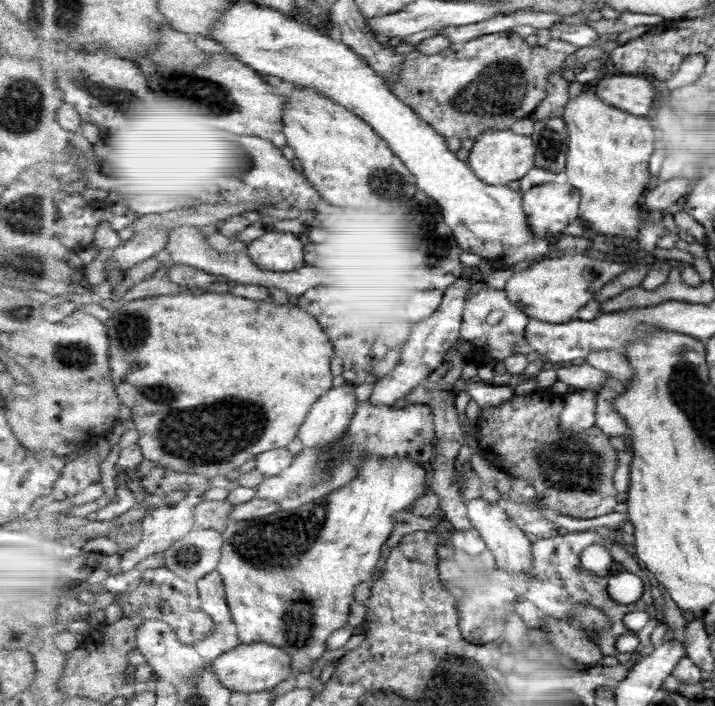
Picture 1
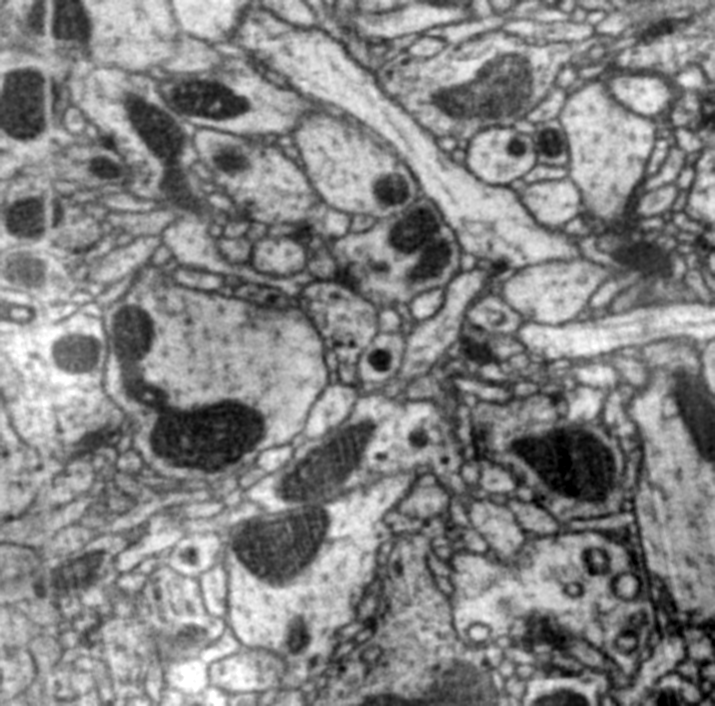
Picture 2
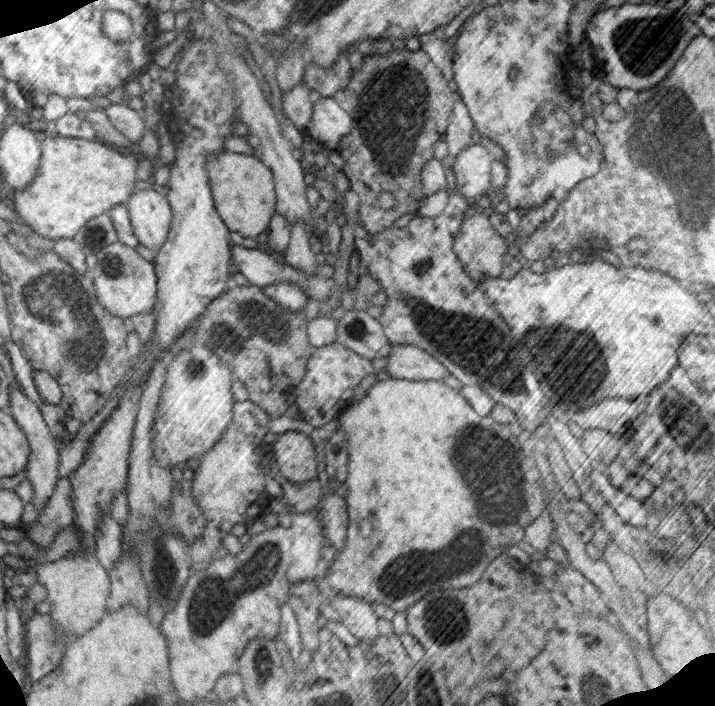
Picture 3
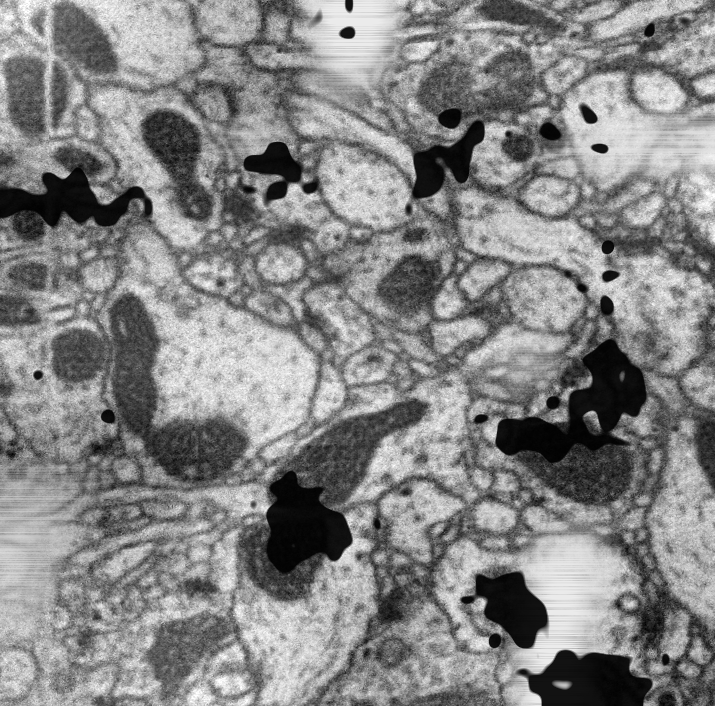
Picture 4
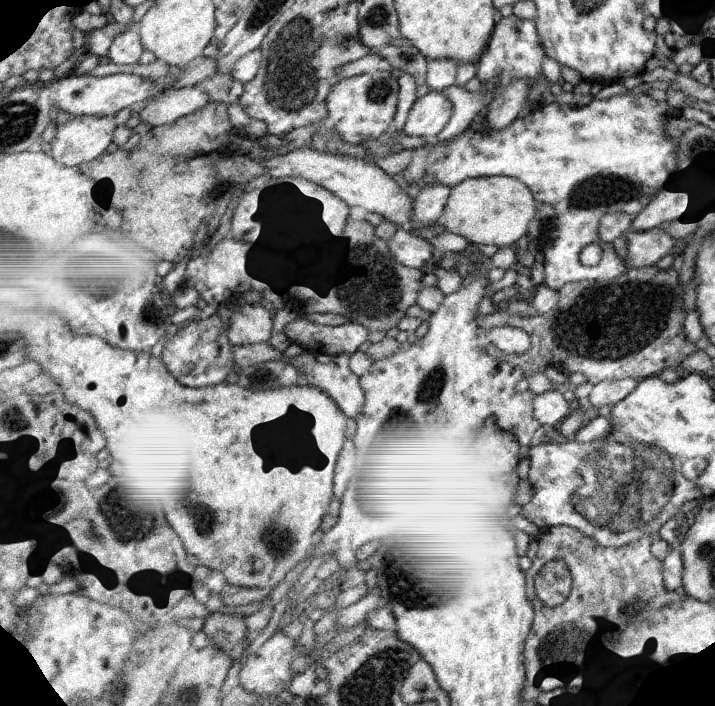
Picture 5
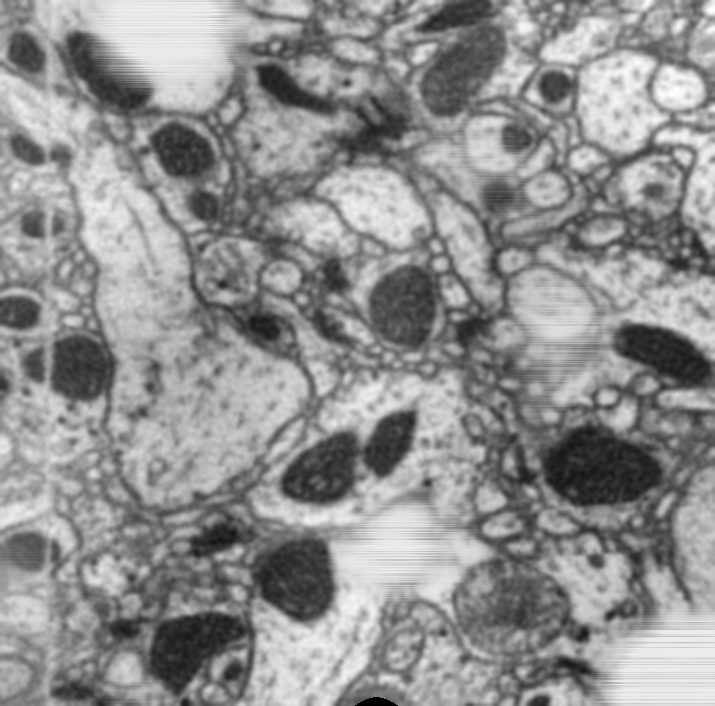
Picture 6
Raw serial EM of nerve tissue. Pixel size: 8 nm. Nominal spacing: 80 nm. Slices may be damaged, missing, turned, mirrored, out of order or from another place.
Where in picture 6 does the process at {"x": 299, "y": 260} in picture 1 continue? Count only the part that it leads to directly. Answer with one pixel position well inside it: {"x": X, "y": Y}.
{"x": 285, "y": 277}

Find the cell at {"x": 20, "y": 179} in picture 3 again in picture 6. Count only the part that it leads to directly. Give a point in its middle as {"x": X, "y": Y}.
{"x": 678, "y": 88}

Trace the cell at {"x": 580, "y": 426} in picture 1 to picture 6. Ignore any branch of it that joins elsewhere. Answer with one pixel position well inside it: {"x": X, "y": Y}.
{"x": 691, "y": 328}

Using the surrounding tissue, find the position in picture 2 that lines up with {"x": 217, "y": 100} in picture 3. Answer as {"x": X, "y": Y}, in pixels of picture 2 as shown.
{"x": 642, "y": 299}

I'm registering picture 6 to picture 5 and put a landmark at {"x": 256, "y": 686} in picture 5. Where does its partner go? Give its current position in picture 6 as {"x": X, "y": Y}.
{"x": 92, "y": 578}

